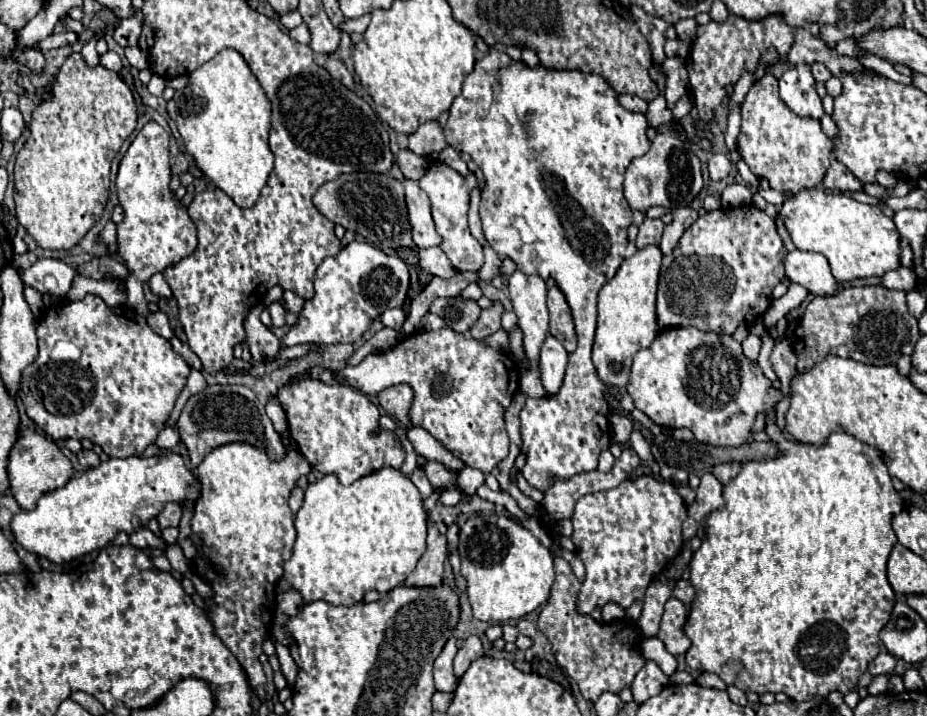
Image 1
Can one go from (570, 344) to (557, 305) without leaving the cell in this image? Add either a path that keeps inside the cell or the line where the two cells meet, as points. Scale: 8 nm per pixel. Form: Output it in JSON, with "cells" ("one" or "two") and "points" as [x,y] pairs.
{"cells":"one","points":[[557,321]]}

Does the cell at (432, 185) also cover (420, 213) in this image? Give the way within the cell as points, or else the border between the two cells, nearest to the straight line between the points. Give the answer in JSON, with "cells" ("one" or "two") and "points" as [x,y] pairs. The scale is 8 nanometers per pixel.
{"cells":"two","points":[[418,182],[419,187],[427,193],[430,199],[432,218],[437,233],[442,239],[439,246]]}

